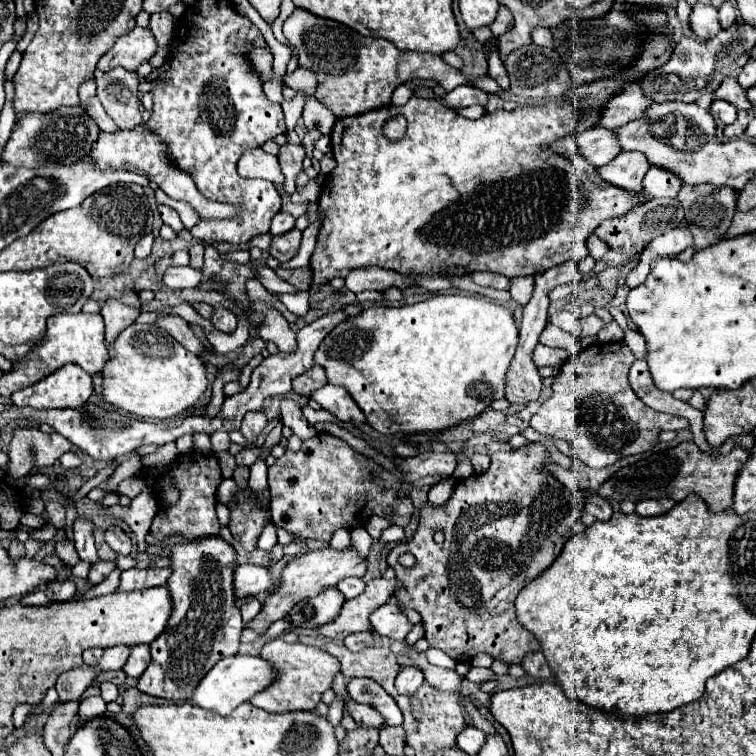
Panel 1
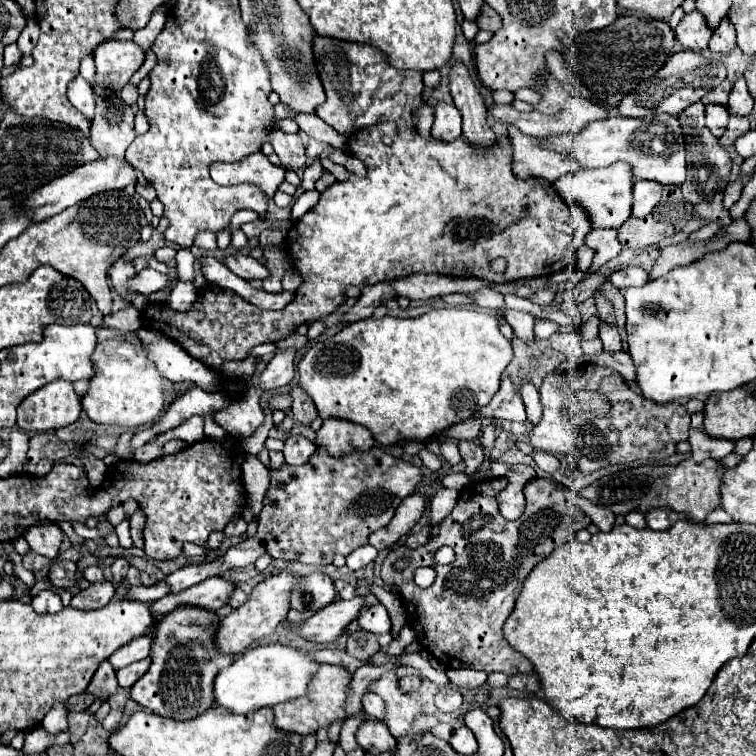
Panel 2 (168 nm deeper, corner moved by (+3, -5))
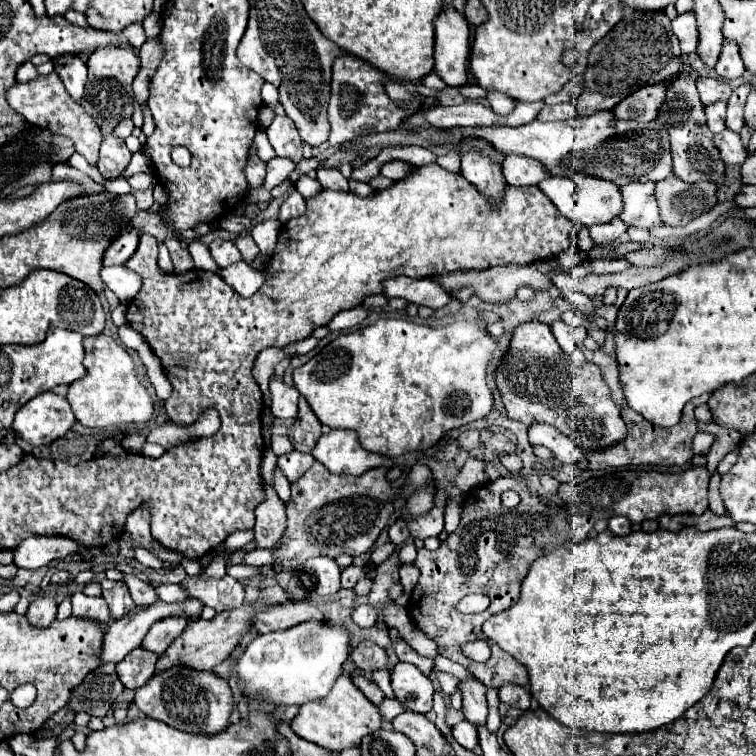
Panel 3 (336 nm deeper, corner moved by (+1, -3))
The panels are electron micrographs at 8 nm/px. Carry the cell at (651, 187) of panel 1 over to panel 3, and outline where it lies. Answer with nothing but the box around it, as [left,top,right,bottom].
[620,182,662,230]

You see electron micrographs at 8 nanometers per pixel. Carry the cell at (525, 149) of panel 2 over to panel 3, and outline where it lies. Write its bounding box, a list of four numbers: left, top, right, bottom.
[502,156,548,186]

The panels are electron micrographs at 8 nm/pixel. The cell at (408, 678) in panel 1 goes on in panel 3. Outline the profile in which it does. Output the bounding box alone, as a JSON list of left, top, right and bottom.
[390,662,434,714]

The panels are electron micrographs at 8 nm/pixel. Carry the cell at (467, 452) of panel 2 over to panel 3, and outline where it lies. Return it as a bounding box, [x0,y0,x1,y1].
[458,428,480,448]

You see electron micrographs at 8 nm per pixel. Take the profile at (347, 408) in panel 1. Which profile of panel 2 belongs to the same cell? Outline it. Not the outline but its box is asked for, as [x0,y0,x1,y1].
[316,418,374,456]

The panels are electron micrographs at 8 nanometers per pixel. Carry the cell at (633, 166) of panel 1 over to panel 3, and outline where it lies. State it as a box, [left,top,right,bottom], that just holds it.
[538,174,622,226]

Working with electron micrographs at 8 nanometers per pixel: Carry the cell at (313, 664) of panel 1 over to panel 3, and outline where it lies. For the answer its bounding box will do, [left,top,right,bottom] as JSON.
[292,676,382,752]

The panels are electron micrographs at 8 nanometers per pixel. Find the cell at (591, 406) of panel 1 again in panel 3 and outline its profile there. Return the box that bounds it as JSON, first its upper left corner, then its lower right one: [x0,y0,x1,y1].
[586,406,696,470]

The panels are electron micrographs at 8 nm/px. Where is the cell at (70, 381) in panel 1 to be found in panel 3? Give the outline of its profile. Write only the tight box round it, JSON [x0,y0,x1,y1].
[12,392,76,446]

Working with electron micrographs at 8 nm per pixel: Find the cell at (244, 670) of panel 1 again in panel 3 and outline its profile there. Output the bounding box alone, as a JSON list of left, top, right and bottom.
[238,620,350,706]

